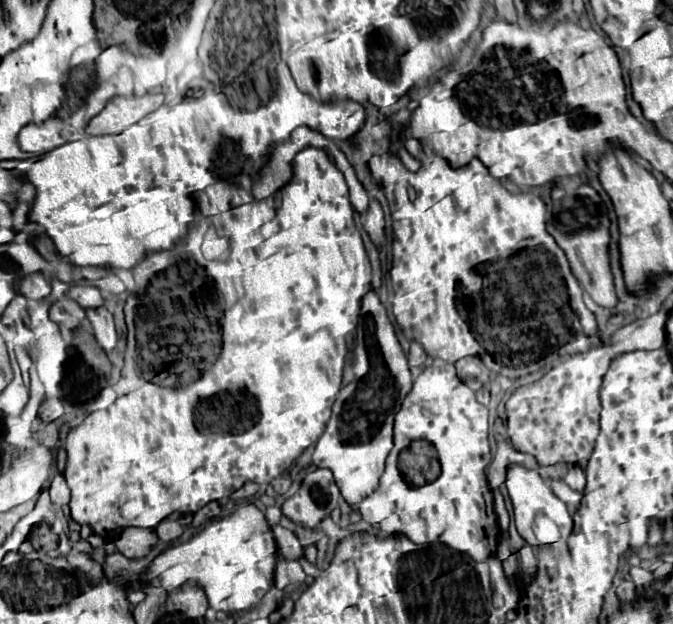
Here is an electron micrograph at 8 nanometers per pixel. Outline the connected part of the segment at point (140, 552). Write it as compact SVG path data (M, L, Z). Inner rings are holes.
M128 527L122 531L118 541L114 543L116 549L128 557L128 559L140 559L150 553L150 549L156 545L158 537L154 529L138 529L138 527Z

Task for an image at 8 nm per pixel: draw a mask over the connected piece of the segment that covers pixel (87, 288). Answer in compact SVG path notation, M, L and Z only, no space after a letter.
M72 285L68 289L68 297L72 297L82 309L96 309L104 305L102 293L92 285Z

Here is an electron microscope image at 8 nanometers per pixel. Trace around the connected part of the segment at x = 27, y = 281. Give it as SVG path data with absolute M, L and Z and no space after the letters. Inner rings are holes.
M32 273L32 275L24 277L24 281L20 281L20 293L26 299L44 299L50 295L50 291L52 291L52 287L44 279L42 273Z

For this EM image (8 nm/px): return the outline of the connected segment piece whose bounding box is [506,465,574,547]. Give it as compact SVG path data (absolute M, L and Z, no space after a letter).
M510 465L508 467L508 477L506 477L506 487L508 487L508 493L510 493L510 499L512 499L512 505L514 505L514 523L516 523L516 529L518 533L522 535L522 539L528 543L528 545L538 545L534 533L532 533L532 523L536 519L536 515L546 515L550 517L562 531L562 539L566 539L570 533L572 533L572 527L574 527L574 521L572 521L572 515L568 513L566 509L566 503L562 503L554 493L552 489L540 479L540 475L536 471L528 471L524 469L522 465Z

